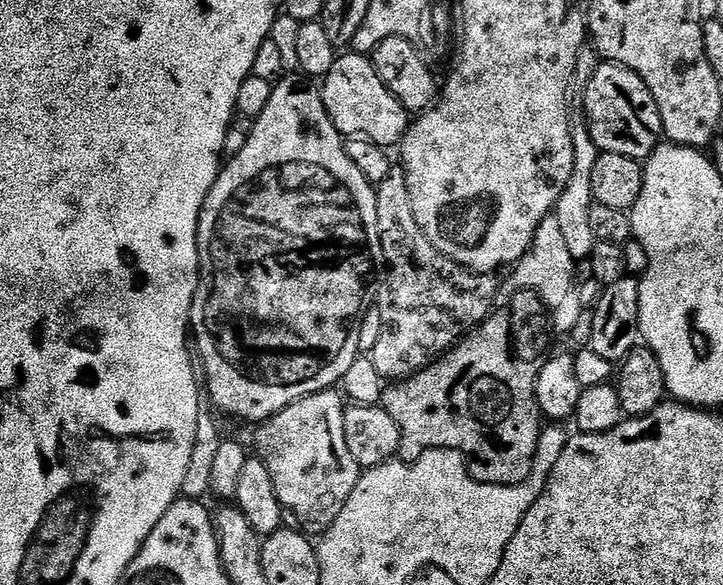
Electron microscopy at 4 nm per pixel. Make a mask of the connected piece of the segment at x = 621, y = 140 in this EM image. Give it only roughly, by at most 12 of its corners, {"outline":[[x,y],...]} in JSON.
{"outline":[[601,63],[590,87],[607,151],[647,160],[664,136],[634,70]]}

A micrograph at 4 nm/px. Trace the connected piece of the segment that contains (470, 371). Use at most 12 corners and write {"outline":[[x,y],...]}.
{"outline":[[496,310],[407,381],[427,443],[483,484],[530,478],[536,372]]}

